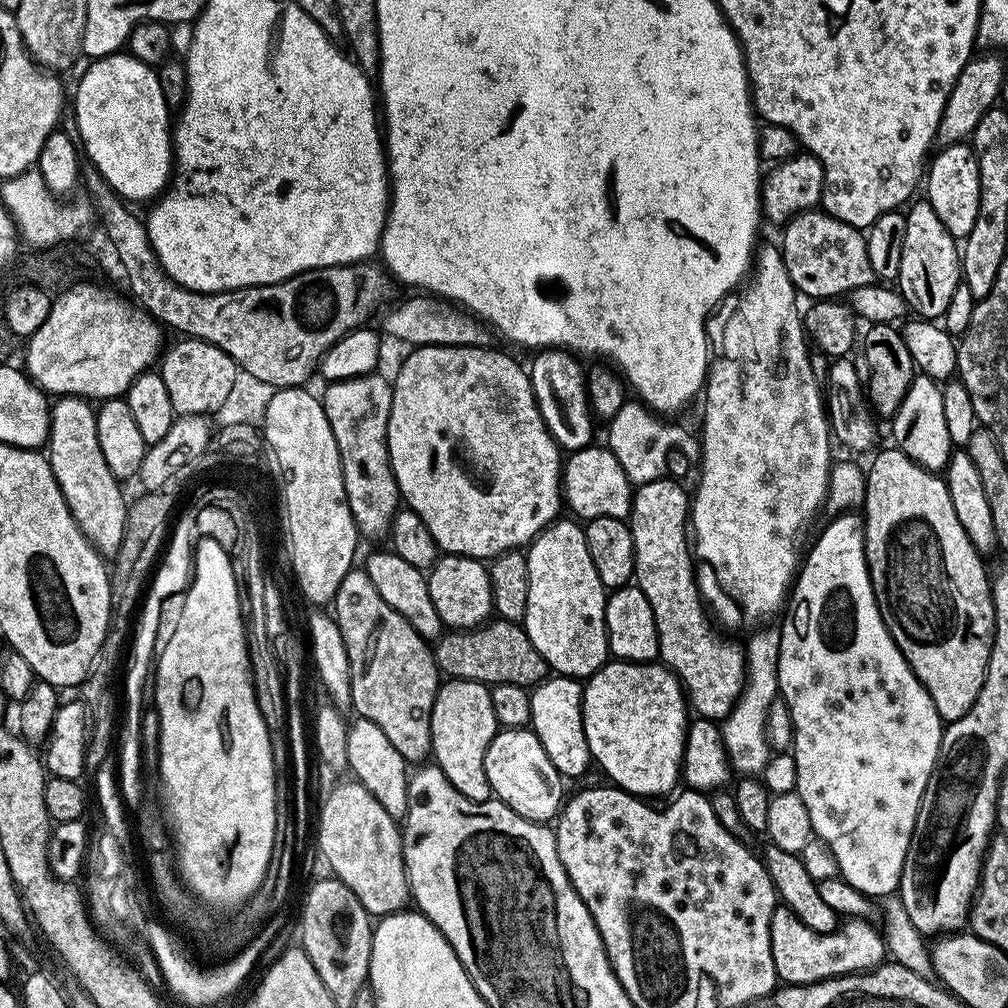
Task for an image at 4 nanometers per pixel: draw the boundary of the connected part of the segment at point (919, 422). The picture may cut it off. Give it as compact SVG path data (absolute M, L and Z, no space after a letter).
M923 374L912 381L902 406L898 406L895 416L891 417L892 436L895 447L906 453L911 460L918 462L926 470L937 474L943 473L952 456L954 445L946 430L946 419L943 414L943 387L937 381Z

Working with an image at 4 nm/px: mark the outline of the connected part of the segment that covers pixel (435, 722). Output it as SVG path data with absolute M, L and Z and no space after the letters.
M449 679L441 683L436 692L432 717L432 751L435 764L446 778L466 798L471 800L493 799L492 787L486 778L486 750L495 738L498 725L494 706L490 706L490 688L476 680Z

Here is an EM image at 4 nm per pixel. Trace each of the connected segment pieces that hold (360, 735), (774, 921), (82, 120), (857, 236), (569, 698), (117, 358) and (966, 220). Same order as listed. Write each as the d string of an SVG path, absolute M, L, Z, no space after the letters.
M353 719L348 724L348 737L346 738L346 758L348 759L347 771L361 784L382 802L382 810L390 814L396 821L403 821L408 813L408 777L410 775L409 765L394 750L394 745L386 734L382 734L379 726L374 722Z
M777 906L770 918L770 950L774 954L777 977L785 985L803 986L835 976L851 976L880 967L886 960L883 935L864 918L848 918L832 933L816 933L804 925L789 908Z
M130 54L102 56L89 64L92 65L76 84L74 105L83 155L98 168L121 200L155 201L169 187L174 175L174 132L170 127L170 116L168 120L170 109L162 94L157 69Z
M823 210L799 212L783 225L782 231L784 231L784 237L778 240L778 247L786 262L786 274L790 274L790 282L794 282L797 293L801 297L809 296L807 299L812 302L844 298L855 288L871 284L877 279L867 254L867 235L861 229L834 218L828 212Z
M559 674L549 675L535 685L530 692L530 730L542 742L546 758L554 762L561 776L580 776L594 761L586 742L584 729L584 690L579 679Z
M76 282L73 283L71 288L59 293L59 295L53 299L50 318L46 318L46 322L42 322L42 326L38 326L38 330L32 336L27 337L26 344L28 344L28 349L24 352L25 365L23 364L23 367L26 369L32 383L37 384L41 390L46 394L51 394L53 397L83 396L92 402L114 400L123 397L125 393L127 393L128 387L133 384L143 372L149 371L149 369L157 363L158 357L161 355L162 349L165 347L164 334L166 334L165 329L161 327L156 320L139 307L134 306L131 299L117 294L111 287L105 286L105 288L99 288L96 284L80 284L80 282Z
M968 142L949 144L941 147L939 151L931 157L926 168L926 199L934 214L942 218L942 226L946 226L949 234L954 238L963 238L970 234L970 230L974 230L974 218L978 218L980 175L976 151Z

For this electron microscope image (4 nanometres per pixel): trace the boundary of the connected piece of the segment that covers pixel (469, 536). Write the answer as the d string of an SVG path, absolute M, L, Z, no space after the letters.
M450 346L413 347L404 360L396 380L392 384L392 405L388 423L388 453L394 478L398 482L403 503L412 508L426 522L426 530L434 534L434 542L441 553L458 556L470 556L483 562L504 552L523 549L531 544L533 538L562 512L562 449L550 434L546 422L540 413L536 395L532 389L529 373L512 356L504 352L495 352L495 347L451 348Z

